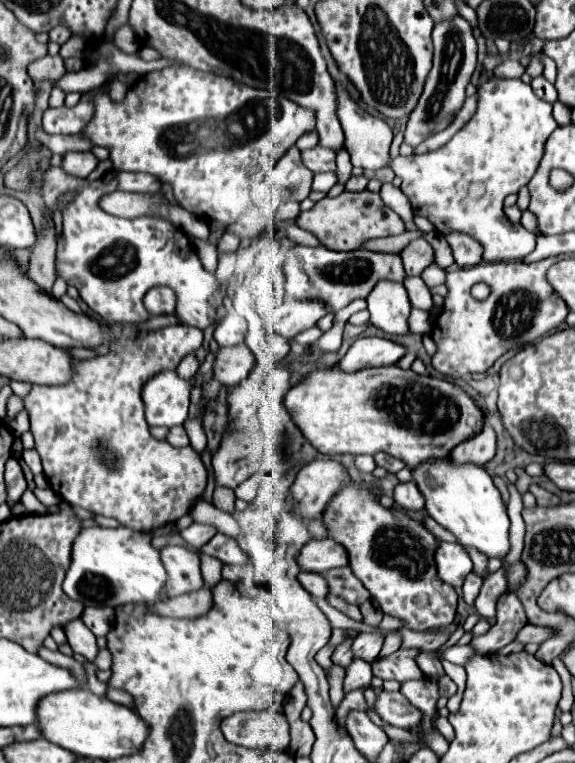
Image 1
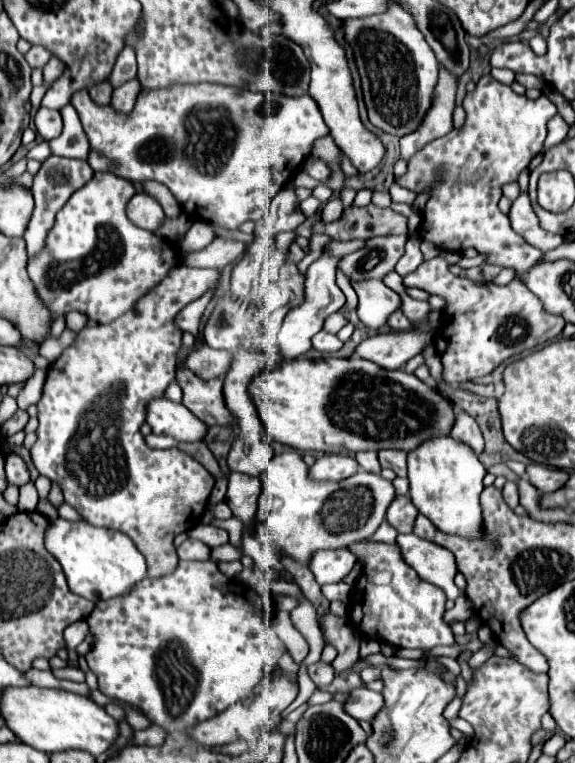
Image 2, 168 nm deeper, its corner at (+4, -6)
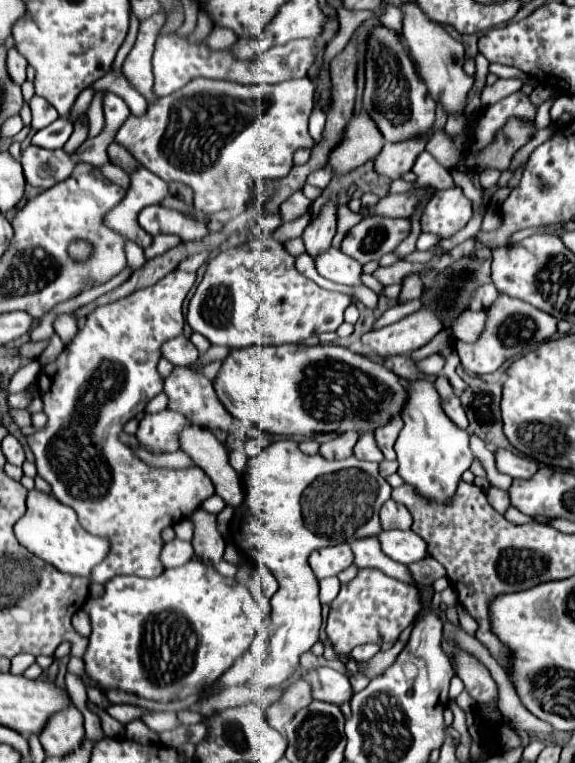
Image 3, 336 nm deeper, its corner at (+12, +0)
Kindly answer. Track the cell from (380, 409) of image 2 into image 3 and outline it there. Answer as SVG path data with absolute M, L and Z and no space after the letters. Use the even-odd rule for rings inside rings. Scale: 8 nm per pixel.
M282 344L232 350L214 378L214 388L234 418L250 420L270 434L304 438L320 432L374 432L388 418L400 414L406 402L406 388L390 368L334 344Z

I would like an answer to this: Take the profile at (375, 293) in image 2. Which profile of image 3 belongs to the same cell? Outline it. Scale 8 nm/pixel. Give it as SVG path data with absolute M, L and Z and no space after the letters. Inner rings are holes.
M330 246L326 252L312 256L312 260L320 276L332 282L340 282L340 284L350 284L350 286L360 284L362 266L354 258L336 250L334 246Z

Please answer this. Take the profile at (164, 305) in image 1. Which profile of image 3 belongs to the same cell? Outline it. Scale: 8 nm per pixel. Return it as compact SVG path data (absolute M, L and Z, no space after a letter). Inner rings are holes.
M174 270L154 286L142 288L122 300L96 308L88 316L84 328L78 330L74 340L56 358L56 362L48 364L38 374L38 390L42 394L44 412L48 416L46 428L28 436L28 444L36 456L38 474L50 484L52 494L62 504L76 510L84 530L110 542L106 558L92 568L92 582L106 584L108 578L114 578L118 574L134 574L144 578L162 574L162 528L184 520L214 492L210 478L200 468L190 466L182 470L168 470L148 466L138 460L126 444L118 440L122 426L136 414L144 412L148 400L162 392L162 378L156 372L156 364L160 360L160 346L162 342L182 332L182 302L190 292L194 280L196 274ZM136 354L144 354L144 358L140 360L136 358Z

